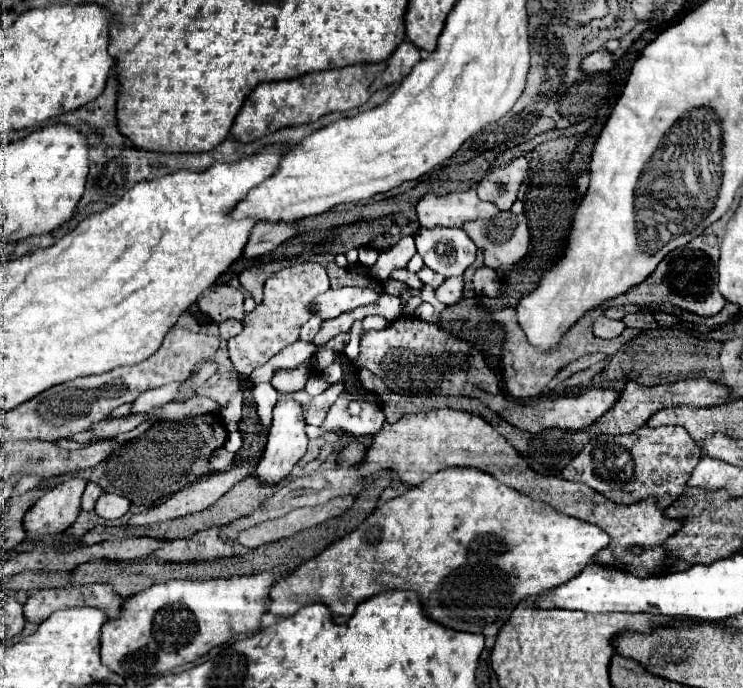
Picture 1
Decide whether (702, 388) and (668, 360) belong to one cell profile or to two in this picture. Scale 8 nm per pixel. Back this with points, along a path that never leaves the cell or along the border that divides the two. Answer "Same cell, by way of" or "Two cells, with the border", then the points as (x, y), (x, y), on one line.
Two cells, with the border (628, 381), (647, 387), (666, 385), (699, 377), (720, 382)

